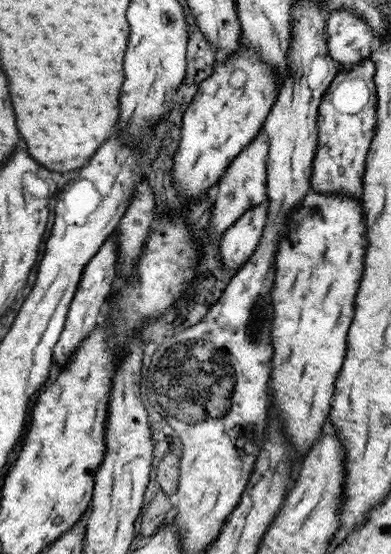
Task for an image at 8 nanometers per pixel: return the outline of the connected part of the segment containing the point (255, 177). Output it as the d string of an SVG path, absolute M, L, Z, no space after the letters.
M256 136L254 140L243 148L243 151L232 160L230 166L224 171L224 175L218 180L218 193L213 202L212 220L208 236L214 240L220 240L223 232L230 228L231 224L239 219L244 211L254 205L267 204L267 158L269 155L269 142Z

